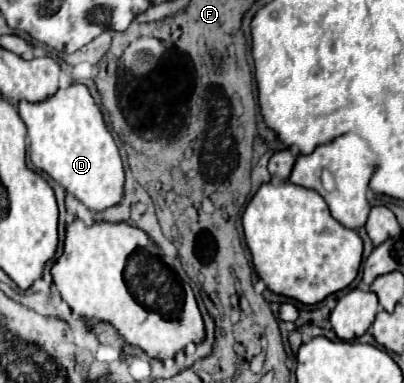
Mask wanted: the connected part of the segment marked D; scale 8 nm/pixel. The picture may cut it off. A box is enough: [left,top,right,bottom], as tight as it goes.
[18,85,122,213]

